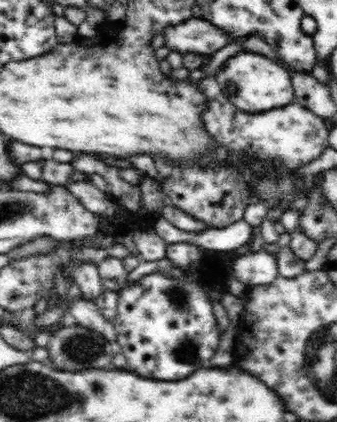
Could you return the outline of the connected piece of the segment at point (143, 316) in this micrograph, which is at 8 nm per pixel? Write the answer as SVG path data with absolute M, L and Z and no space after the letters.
M151 273L134 283L127 283L117 294L117 313L111 320L116 330L116 343L136 375L160 381L184 379L214 357L222 331L214 319L215 309L212 309L210 297L196 281L184 281L166 277L162 273Z

